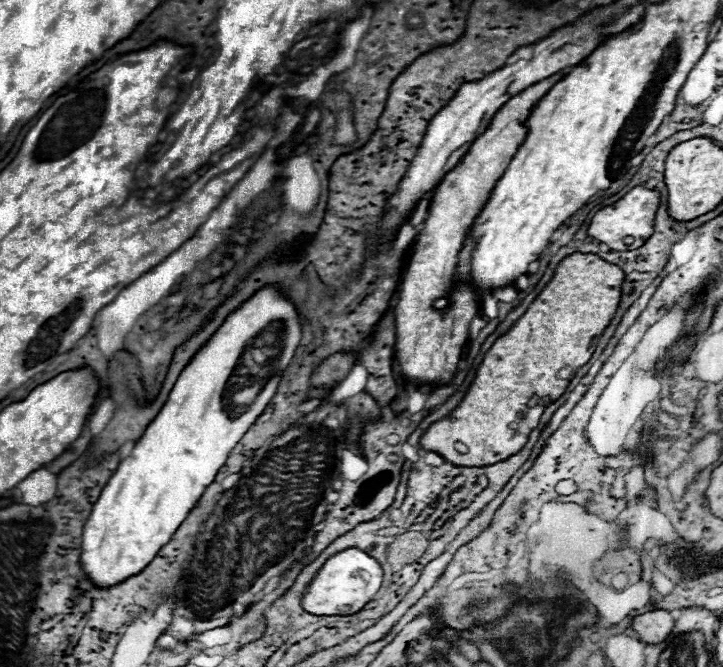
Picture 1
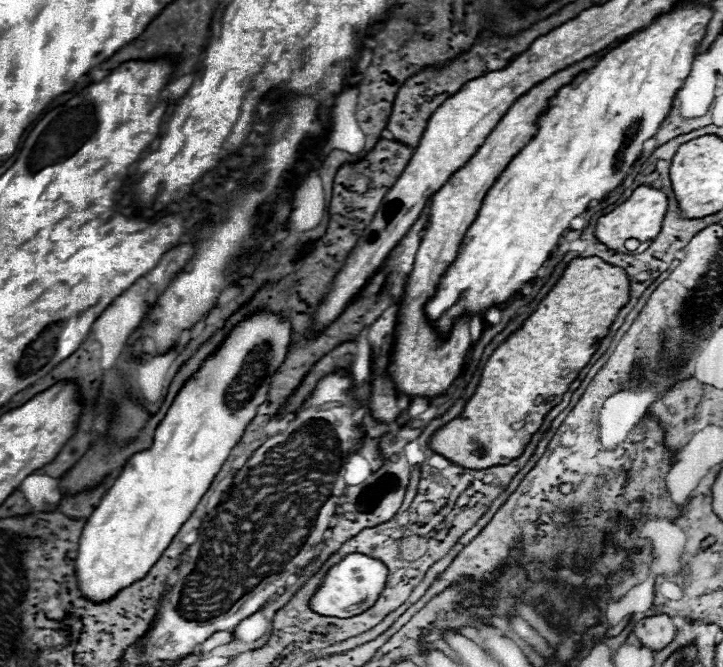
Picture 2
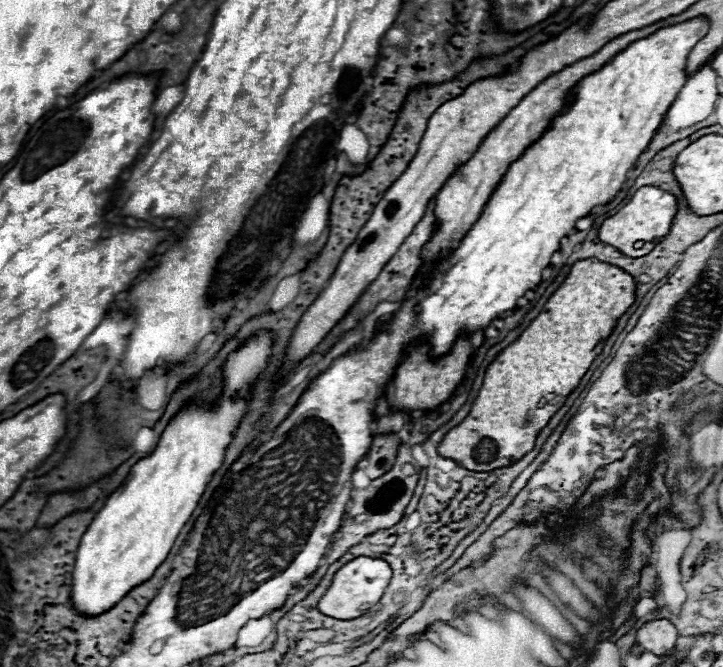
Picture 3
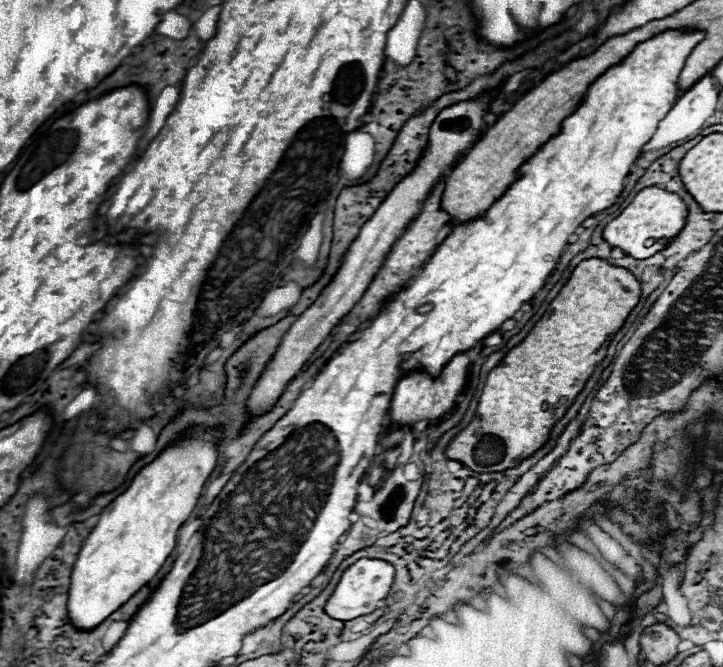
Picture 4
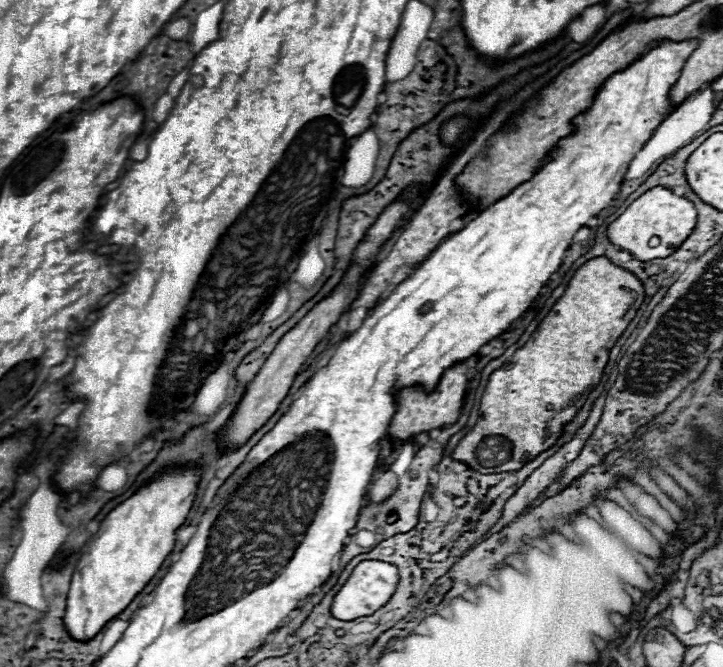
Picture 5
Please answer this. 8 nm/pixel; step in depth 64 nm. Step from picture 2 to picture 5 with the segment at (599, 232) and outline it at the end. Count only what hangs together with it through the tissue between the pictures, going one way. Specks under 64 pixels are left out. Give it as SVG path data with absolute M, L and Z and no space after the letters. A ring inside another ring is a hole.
M654 186L646 190L640 198L636 198L622 212L622 216L618 216L612 224L608 224L606 234L614 246L620 246L622 250L628 250L634 258L640 258L642 262L646 262L654 258L664 258L670 252L674 252L688 238L694 224L696 224L696 208L690 200L672 194L668 188ZM652 236L660 238L660 244L654 248L648 246L648 240Z

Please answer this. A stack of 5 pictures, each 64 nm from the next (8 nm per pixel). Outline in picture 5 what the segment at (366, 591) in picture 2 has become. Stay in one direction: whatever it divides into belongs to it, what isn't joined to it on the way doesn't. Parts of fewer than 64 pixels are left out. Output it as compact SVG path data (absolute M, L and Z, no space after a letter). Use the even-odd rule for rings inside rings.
M364 560L352 570L344 586L336 592L330 612L334 618L340 618L340 620L370 616L390 600L390 596L396 590L396 584L398 584L398 568L394 564L388 564L382 560Z

